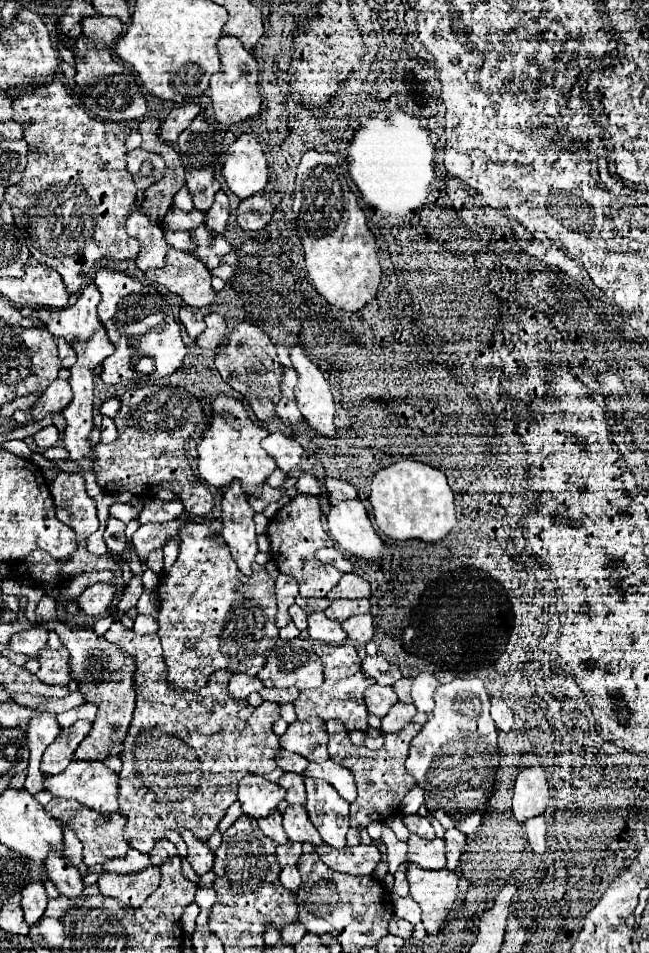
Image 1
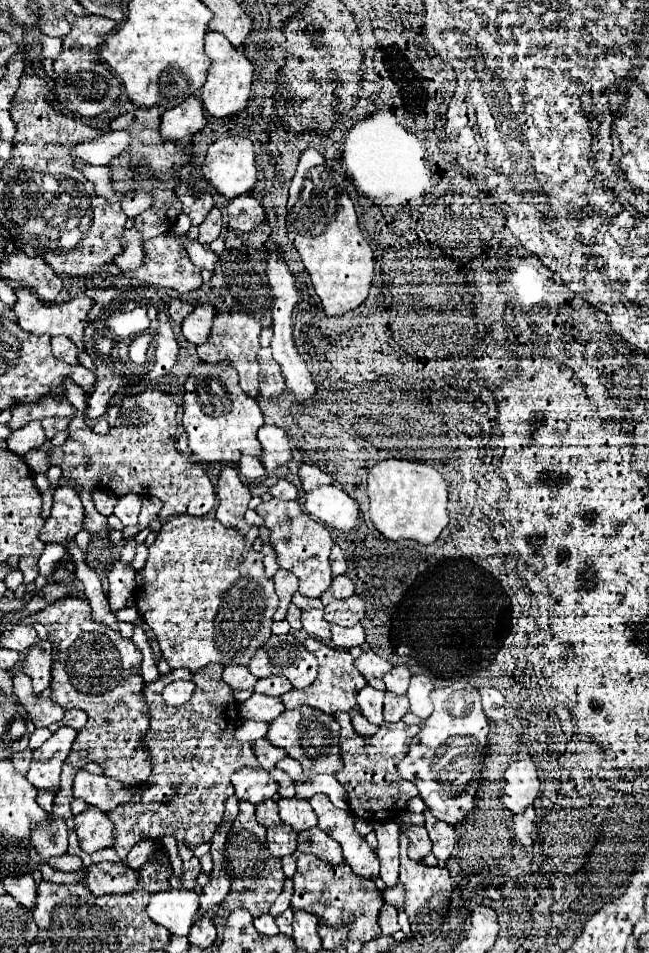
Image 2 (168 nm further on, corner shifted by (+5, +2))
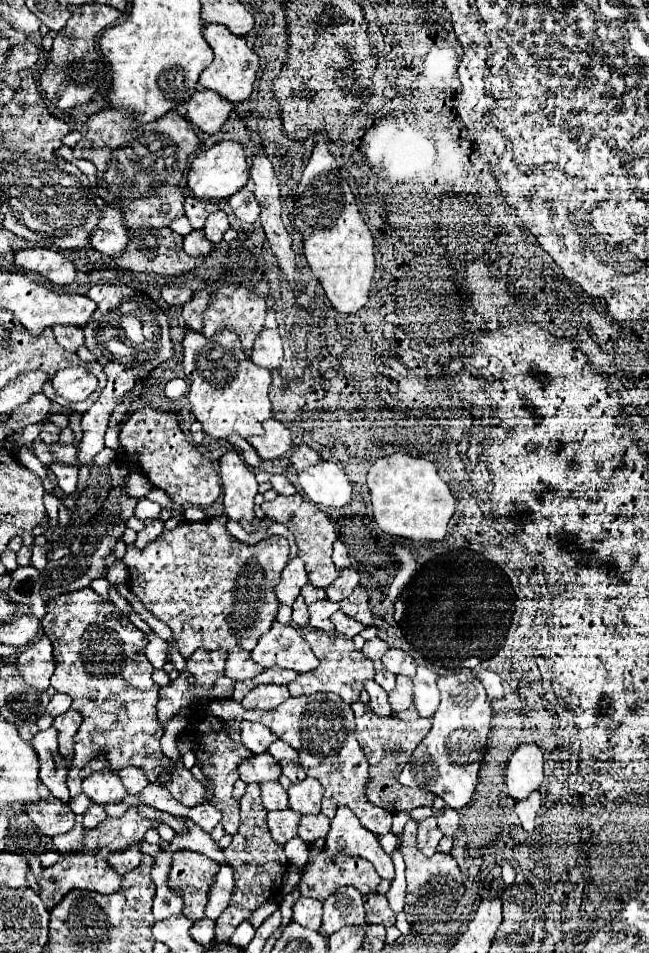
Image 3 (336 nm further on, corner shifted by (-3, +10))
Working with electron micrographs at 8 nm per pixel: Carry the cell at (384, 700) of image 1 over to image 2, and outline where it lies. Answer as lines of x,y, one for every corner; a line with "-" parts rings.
363,687
355,693
357,697
357,705
361,709
361,713
367,717
367,721
371,721
373,725
381,725
383,723
383,691
377,691
373,687

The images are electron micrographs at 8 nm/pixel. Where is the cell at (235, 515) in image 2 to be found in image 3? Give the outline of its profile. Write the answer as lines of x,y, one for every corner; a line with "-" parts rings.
229,451
221,457
219,475
225,495
225,513
247,533
255,533
259,529
259,519
253,511
253,499
257,495
255,475
235,451

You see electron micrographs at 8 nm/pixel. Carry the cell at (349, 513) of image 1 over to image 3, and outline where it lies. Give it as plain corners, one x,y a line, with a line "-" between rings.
323,461
299,473
299,485
311,503
321,507
347,507
351,503
351,485
341,467

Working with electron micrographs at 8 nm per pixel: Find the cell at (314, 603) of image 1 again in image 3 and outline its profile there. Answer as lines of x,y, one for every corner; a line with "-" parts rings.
307,583
303,589
301,589
301,595
305,599
305,603
315,603
315,601
321,601
325,599
325,589
319,589
319,587
313,587
311,583

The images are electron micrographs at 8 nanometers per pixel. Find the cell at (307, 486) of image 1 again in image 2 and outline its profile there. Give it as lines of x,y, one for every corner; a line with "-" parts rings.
279,479
273,487
269,487
269,493
273,495
273,497
277,497
277,499
285,499
285,501
291,501
291,499
297,499
297,487
295,485
291,485
289,481
285,481
285,479

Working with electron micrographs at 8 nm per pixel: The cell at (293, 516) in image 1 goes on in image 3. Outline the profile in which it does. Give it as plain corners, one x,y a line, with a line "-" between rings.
295,493
291,497
277,495
273,501
265,501
261,505
261,509
265,511
267,517
283,523
295,535
295,541
297,541
297,547
299,547
299,557
305,563
305,569
307,569
307,575
309,575
309,583
313,587
323,587
323,589
329,587
337,579
337,575
339,575
337,567
331,561
331,545
337,539
333,519
325,511
321,511
317,505
309,503
299,493

